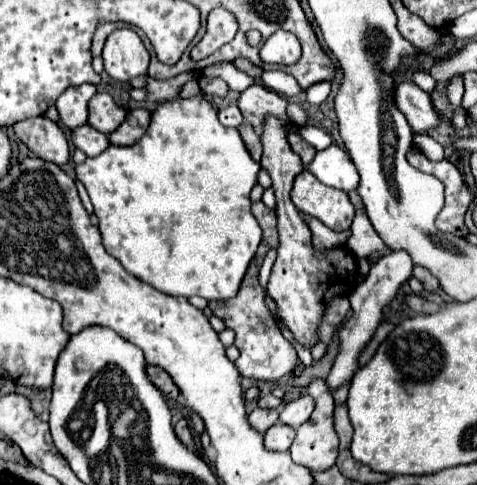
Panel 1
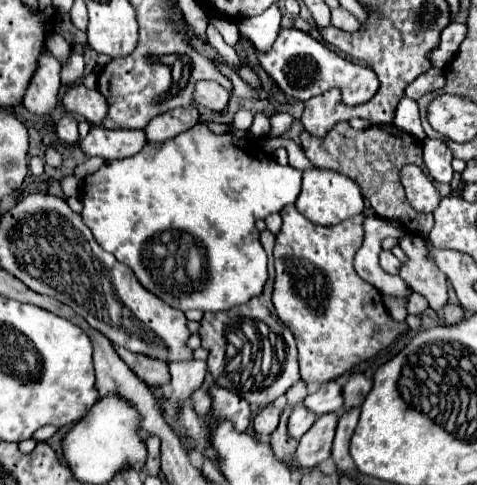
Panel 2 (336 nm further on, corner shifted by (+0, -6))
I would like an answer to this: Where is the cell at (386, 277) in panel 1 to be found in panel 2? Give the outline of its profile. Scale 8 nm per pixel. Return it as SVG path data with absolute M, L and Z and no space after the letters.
M387 250L381 252L379 264L381 264L381 268L383 268L387 274L399 274L399 270L401 270L401 262L399 262L391 252L387 252Z

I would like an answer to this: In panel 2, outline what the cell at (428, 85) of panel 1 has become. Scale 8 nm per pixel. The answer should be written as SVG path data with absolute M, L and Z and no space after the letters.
M403 98L397 106L397 114L395 114L395 124L401 130L407 130L409 134L415 134L419 140L425 136L423 128L421 128L419 104L411 98Z

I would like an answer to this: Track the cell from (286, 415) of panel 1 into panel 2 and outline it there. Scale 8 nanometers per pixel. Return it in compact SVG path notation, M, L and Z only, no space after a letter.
M327 382L327 386L315 394L309 394L303 404L315 412L317 416L337 412L343 406L343 396L341 396L341 386L337 382Z

